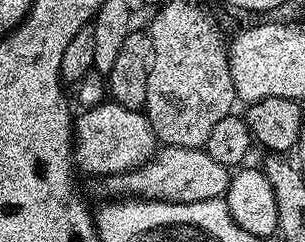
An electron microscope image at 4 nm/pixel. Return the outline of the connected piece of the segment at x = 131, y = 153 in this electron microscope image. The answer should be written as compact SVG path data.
M113 102L87 107L74 125L74 163L79 173L105 178L130 172L154 157L156 141L145 111Z

